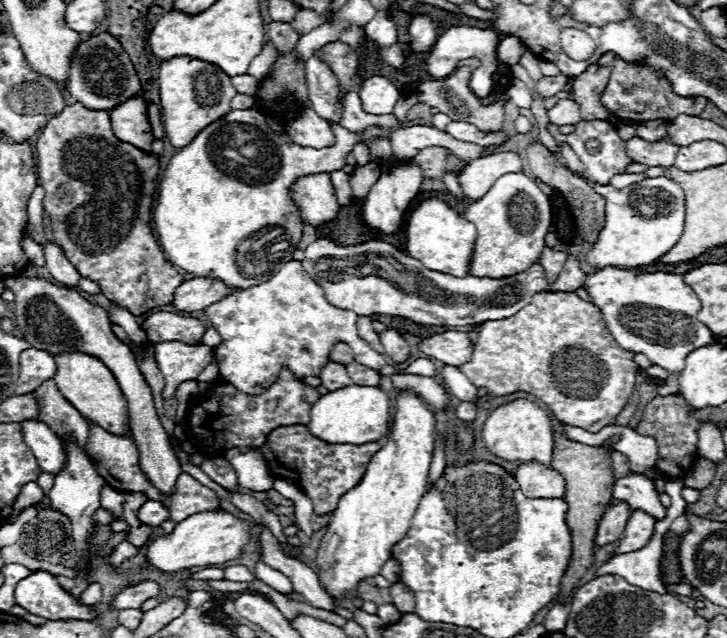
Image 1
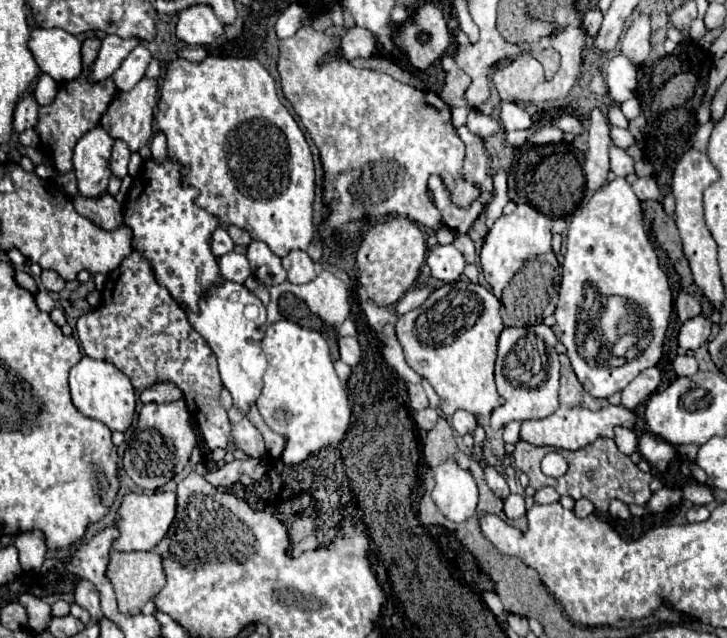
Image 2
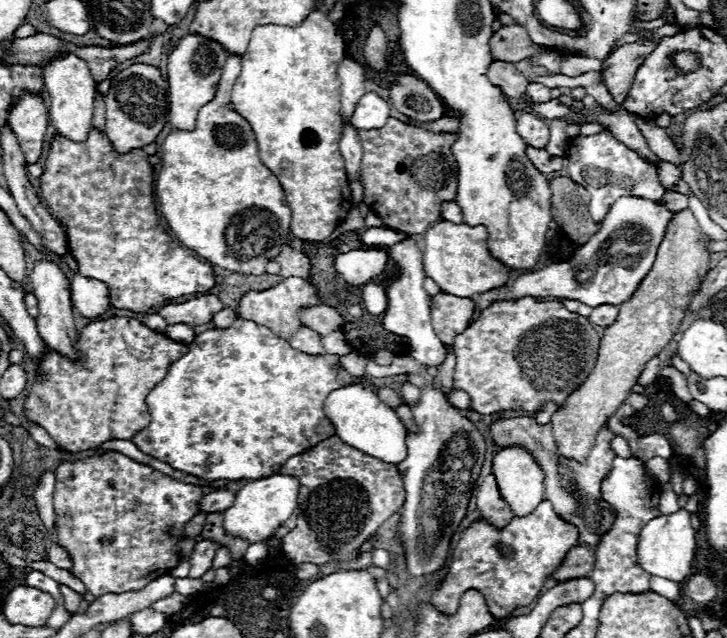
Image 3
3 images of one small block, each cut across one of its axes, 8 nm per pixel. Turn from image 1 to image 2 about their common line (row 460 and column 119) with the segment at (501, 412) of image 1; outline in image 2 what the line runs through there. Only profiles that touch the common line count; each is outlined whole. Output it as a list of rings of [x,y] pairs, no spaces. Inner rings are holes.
[[[154,492],[154,494],[128,494],[118,510],[120,518],[116,522],[120,538],[116,540],[114,550],[132,552],[132,550],[152,550],[168,532],[170,524],[176,518],[176,494],[174,492]]]

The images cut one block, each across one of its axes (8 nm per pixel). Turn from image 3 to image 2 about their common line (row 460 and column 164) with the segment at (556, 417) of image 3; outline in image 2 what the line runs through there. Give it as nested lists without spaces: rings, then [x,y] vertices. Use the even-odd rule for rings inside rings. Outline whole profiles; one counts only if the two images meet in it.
[[[112,552],[106,578],[114,586],[116,598],[118,598],[118,610],[122,614],[138,614],[142,606],[154,598],[164,588],[164,570],[162,570],[162,558],[156,552]]]

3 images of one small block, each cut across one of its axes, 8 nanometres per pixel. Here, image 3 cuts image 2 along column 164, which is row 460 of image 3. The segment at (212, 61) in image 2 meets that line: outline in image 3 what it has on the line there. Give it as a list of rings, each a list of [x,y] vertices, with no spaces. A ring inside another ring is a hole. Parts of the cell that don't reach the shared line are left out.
[[[114,450],[86,456],[74,462],[62,462],[56,468],[56,520],[50,540],[66,548],[68,556],[72,558],[72,568],[68,572],[82,580],[92,596],[98,598],[104,594],[138,590],[180,562],[180,542],[186,538],[184,528],[200,512],[200,500],[204,496],[202,490],[204,488],[200,484],[174,480],[154,470],[152,466],[140,464]]]

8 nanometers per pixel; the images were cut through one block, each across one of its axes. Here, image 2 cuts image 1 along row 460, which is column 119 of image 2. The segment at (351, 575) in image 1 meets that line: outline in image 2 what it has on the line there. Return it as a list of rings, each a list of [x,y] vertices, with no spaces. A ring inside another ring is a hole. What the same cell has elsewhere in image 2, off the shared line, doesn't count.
[[[84,356],[72,370],[70,370],[70,394],[74,406],[88,418],[100,420],[110,430],[126,432],[134,418],[134,406],[136,406],[136,394],[130,378],[120,372],[114,364],[106,360],[94,360],[90,356]]]

